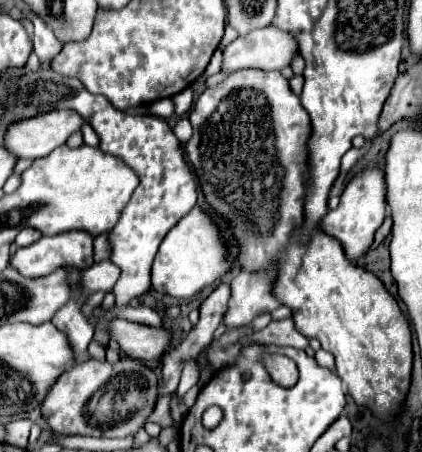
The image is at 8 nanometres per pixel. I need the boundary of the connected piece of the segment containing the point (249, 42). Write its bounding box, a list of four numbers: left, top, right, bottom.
[222,27,298,73]

